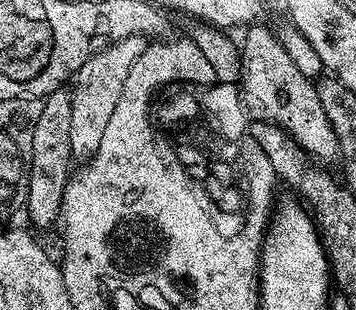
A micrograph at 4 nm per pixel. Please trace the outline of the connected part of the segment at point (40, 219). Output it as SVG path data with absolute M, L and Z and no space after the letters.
M59 88L44 98L42 111L33 129L33 157L30 159L30 177L27 179L25 212L31 218L30 226L51 227L60 222L59 211L63 204L64 189L71 176L71 103L70 90Z

